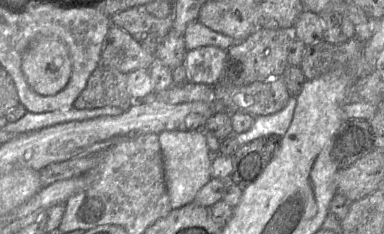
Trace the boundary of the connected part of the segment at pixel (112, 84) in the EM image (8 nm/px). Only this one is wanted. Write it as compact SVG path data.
M98 66L90 75L85 89L75 100L76 109L95 109L105 106L128 110L134 102L127 90L128 74L117 69Z

